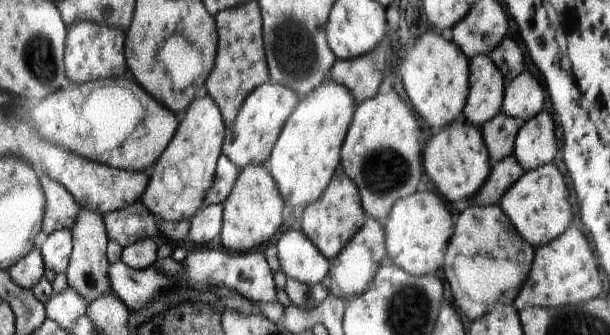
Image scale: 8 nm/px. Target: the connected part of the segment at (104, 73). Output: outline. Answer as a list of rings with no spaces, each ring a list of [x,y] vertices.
[[[79,21],[69,27],[68,48],[65,62],[68,77],[73,82],[91,82],[100,78],[117,78],[128,73],[124,55],[125,32],[115,27],[106,27],[89,21]]]

